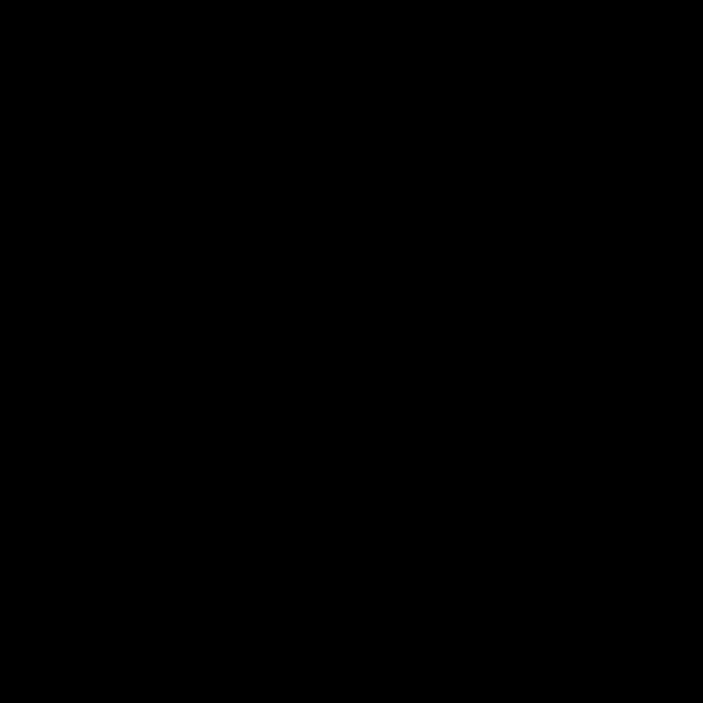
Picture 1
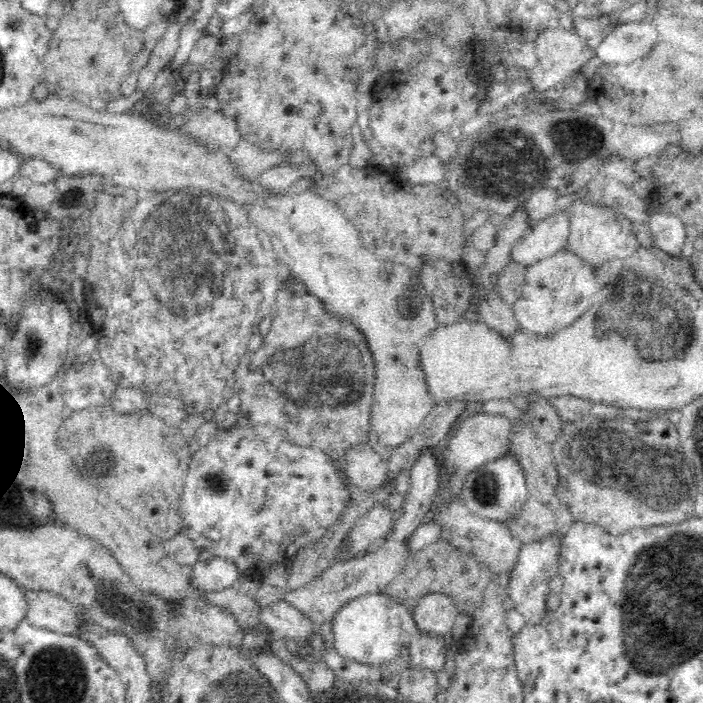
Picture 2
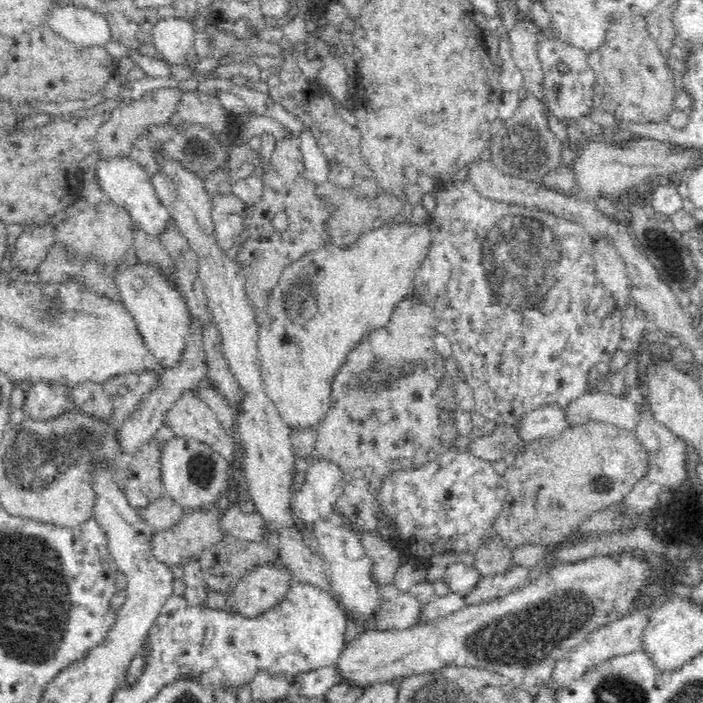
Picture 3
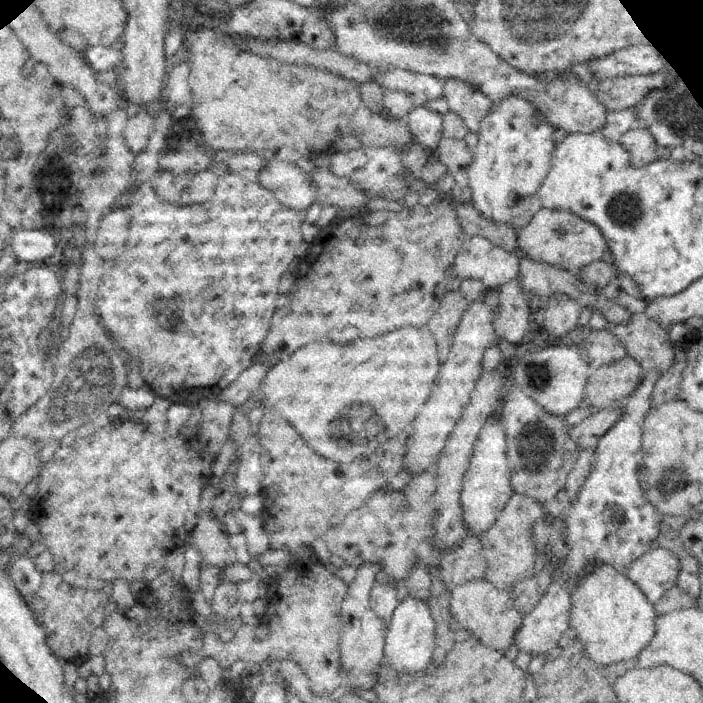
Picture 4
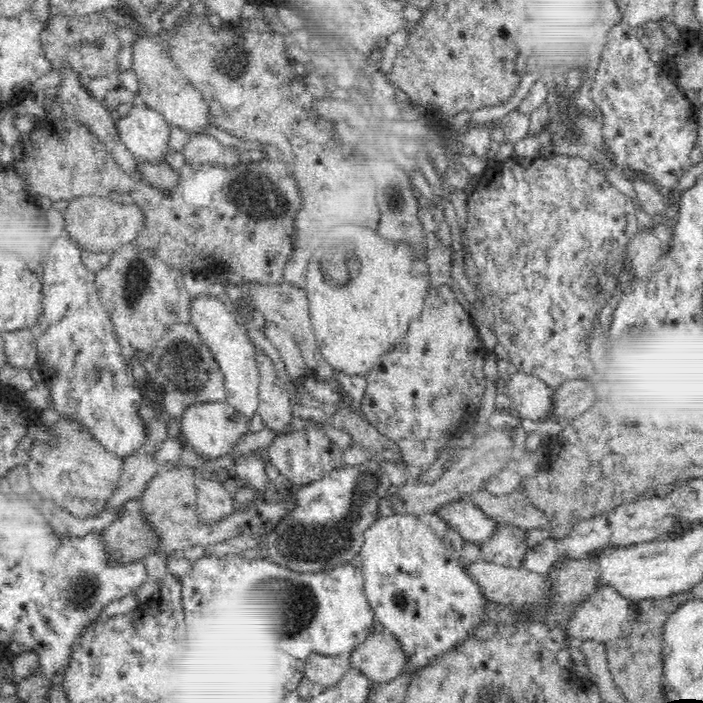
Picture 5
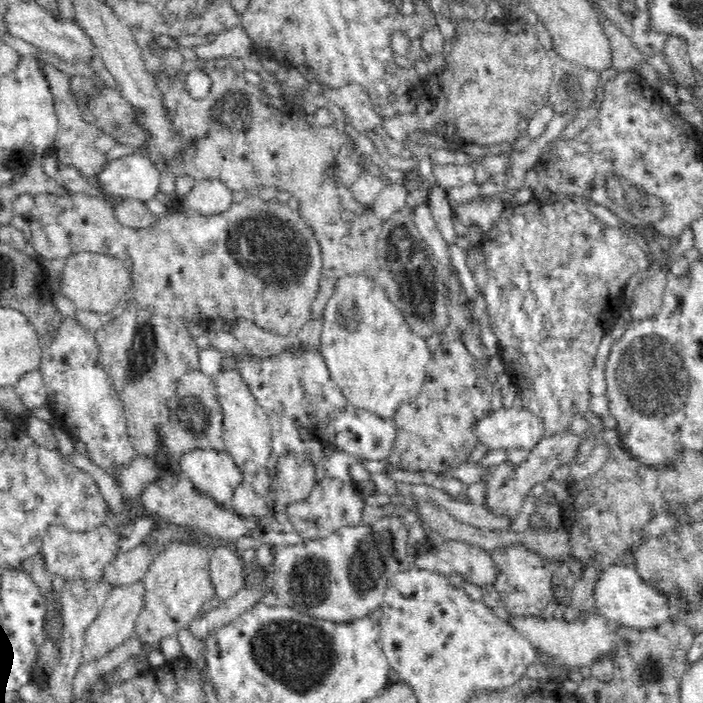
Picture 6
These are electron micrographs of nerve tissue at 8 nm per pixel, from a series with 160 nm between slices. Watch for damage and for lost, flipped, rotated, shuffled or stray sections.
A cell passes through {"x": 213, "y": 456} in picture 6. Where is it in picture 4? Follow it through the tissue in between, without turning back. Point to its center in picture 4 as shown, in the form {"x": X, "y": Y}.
{"x": 554, "y": 377}

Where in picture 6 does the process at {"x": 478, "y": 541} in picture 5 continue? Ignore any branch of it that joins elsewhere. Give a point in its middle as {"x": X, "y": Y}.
{"x": 447, "y": 557}

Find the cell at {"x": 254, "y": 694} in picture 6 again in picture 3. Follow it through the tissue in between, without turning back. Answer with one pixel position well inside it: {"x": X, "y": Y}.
{"x": 308, "y": 630}

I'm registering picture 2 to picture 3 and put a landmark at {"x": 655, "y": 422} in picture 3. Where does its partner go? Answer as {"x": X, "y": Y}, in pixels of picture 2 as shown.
{"x": 43, "y": 403}

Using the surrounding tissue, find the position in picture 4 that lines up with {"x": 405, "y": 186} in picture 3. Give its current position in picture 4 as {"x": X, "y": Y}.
{"x": 201, "y": 439}

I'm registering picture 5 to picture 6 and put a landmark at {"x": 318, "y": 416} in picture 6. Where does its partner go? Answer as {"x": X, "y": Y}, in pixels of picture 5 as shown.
{"x": 305, "y": 369}

